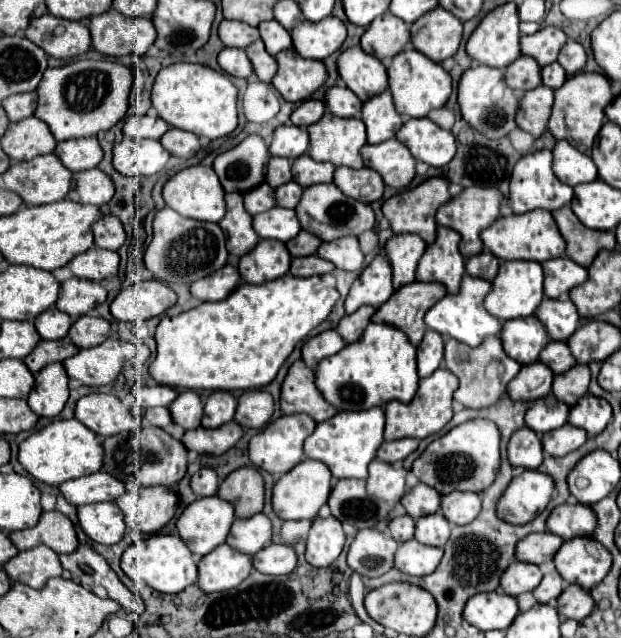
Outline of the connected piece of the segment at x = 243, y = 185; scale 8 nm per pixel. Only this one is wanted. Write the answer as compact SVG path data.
M252 134L236 148L218 154L214 160L214 172L226 192L244 194L264 182L268 160L268 144L260 136Z

